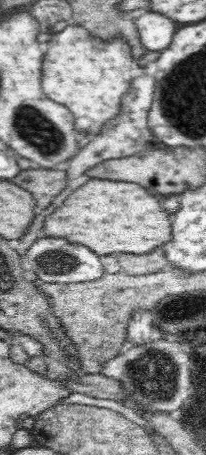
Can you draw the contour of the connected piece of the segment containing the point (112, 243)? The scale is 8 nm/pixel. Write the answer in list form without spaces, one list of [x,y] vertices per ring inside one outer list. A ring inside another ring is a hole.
[[[89,180],[85,186],[73,190],[69,198],[45,218],[43,231],[47,237],[67,238],[83,244],[95,254],[149,254],[172,240],[172,222],[161,202],[143,186],[131,182]],[[89,210],[89,214],[87,214]]]

